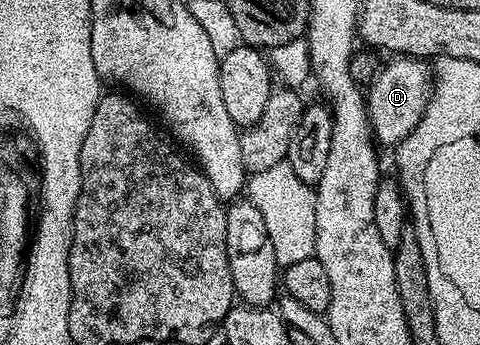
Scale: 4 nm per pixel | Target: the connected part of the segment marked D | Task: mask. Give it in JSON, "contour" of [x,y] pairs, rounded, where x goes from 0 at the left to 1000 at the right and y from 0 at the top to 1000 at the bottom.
{"contour":[[[821,162],[815,180],[794,194],[760,264],[763,322],[779,397],[798,426],[827,426],[867,371],[879,345],[900,270],[900,203],[881,171],[852,162]]]}

